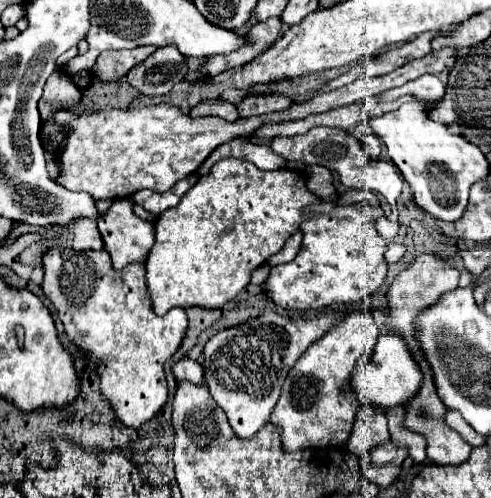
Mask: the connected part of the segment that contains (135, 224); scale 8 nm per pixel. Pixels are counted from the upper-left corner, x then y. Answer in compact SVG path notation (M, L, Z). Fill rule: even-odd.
M116 199L108 213L98 219L104 249L110 253L114 267L124 267L132 261L144 263L154 245L154 223L136 217L132 207L132 199Z

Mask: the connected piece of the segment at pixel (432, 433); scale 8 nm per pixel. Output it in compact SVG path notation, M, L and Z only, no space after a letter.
M424 357L418 359L420 367L422 367L422 373L424 373L424 381L422 381L422 387L418 391L418 395L408 401L408 413L406 413L406 421L404 425L414 431L414 433L420 433L426 437L426 453L428 453L428 459L432 463L438 463L438 465L458 465L462 461L466 461L466 455L470 455L470 445L468 443L462 443L462 437L460 435L454 435L454 431L446 425L446 413L448 413L448 407L442 405L438 393L436 393L436 385L434 385L434 375L432 375L432 369L428 365L428 361L424 361Z

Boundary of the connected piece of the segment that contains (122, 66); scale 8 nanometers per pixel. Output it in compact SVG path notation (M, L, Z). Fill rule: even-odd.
M156 47L104 51L98 57L92 73L98 75L98 79L120 79L126 75L126 71L130 71L130 67L134 67L136 63L140 63L142 59L146 59L154 51L156 51Z

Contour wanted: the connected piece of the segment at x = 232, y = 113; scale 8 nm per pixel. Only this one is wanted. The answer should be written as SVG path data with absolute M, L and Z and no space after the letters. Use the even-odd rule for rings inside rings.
M208 99L208 101L202 101L198 103L192 111L190 111L192 117L204 117L204 115L216 115L216 117L222 117L226 121L236 121L240 115L236 111L236 107L224 99Z

